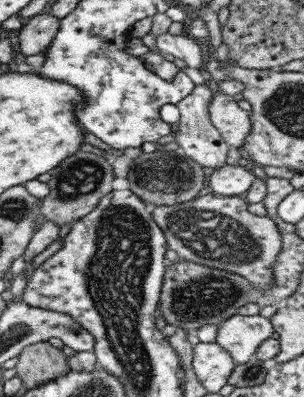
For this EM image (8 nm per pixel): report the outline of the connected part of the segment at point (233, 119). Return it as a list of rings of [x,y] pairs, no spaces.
[[[217,92],[208,104],[212,125],[229,147],[240,148],[250,129],[248,113],[239,108],[231,95]]]

